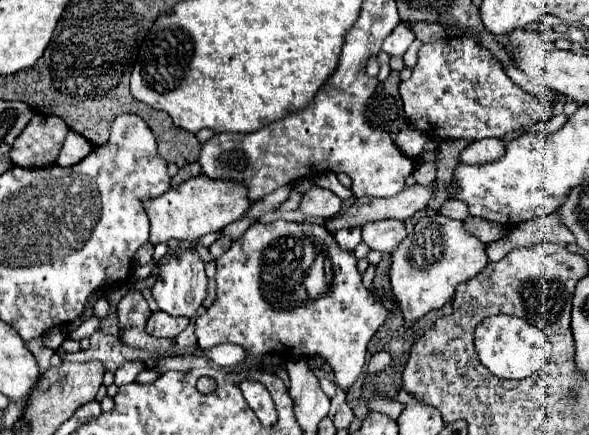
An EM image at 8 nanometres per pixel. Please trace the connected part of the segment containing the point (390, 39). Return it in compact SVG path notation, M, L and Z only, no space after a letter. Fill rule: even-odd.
M399 22L395 30L385 38L383 52L387 52L389 56L403 56L413 40L415 40L415 34L411 26L407 22Z

